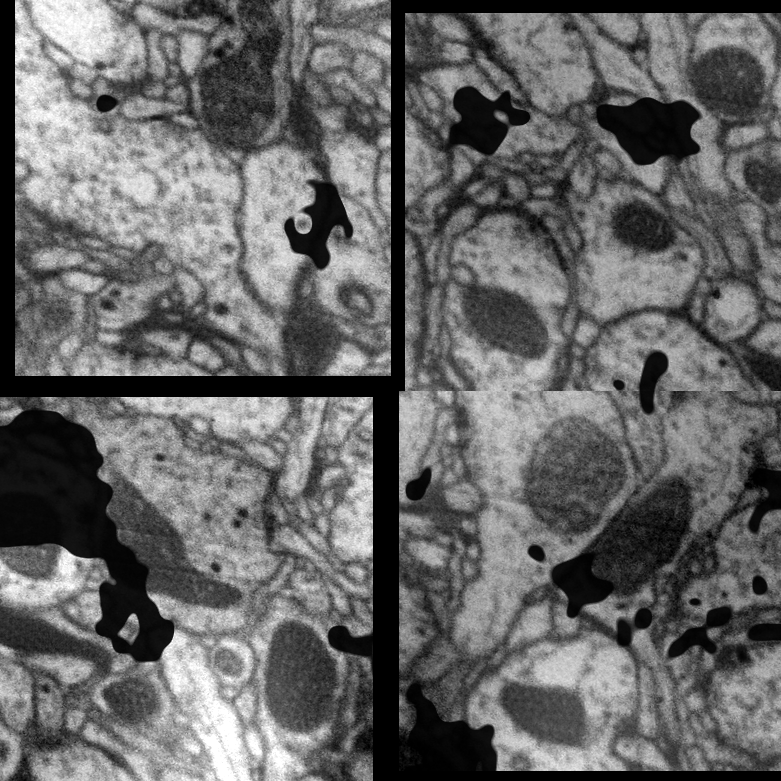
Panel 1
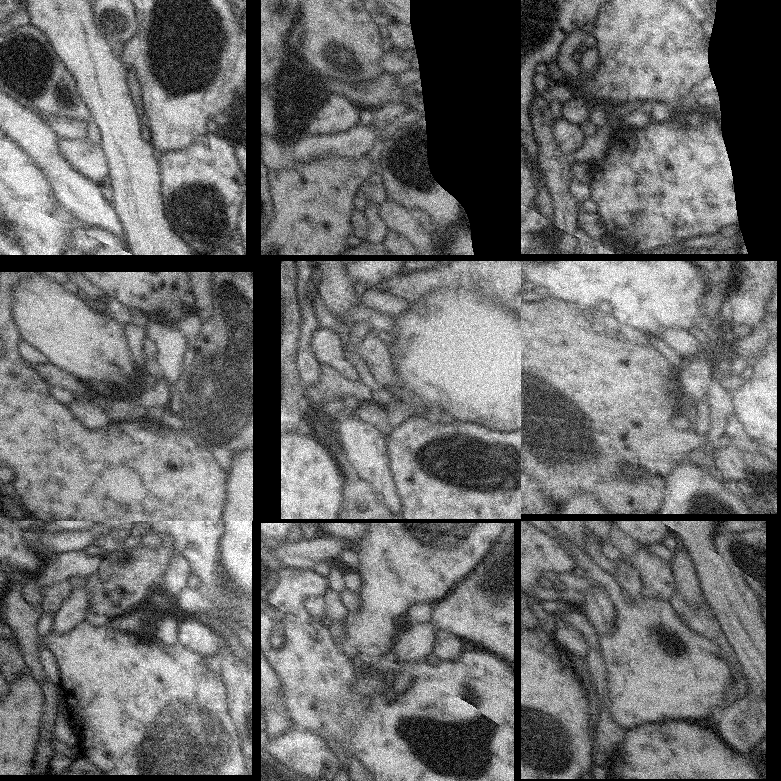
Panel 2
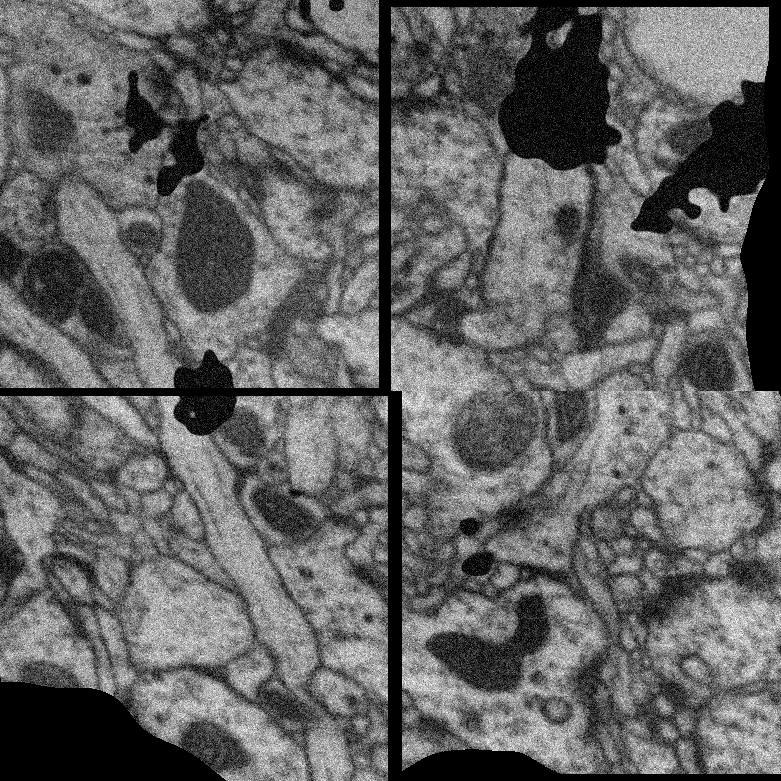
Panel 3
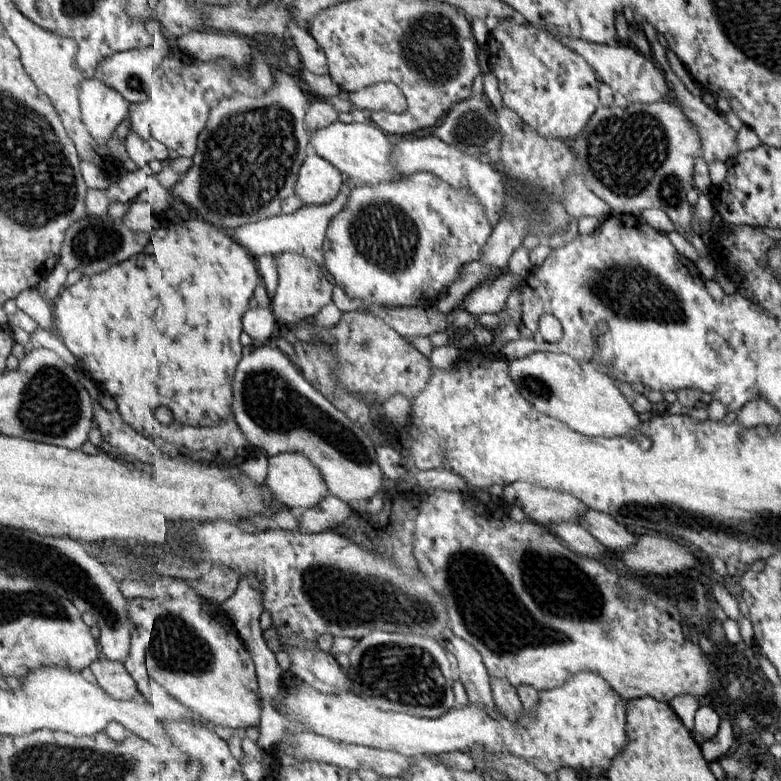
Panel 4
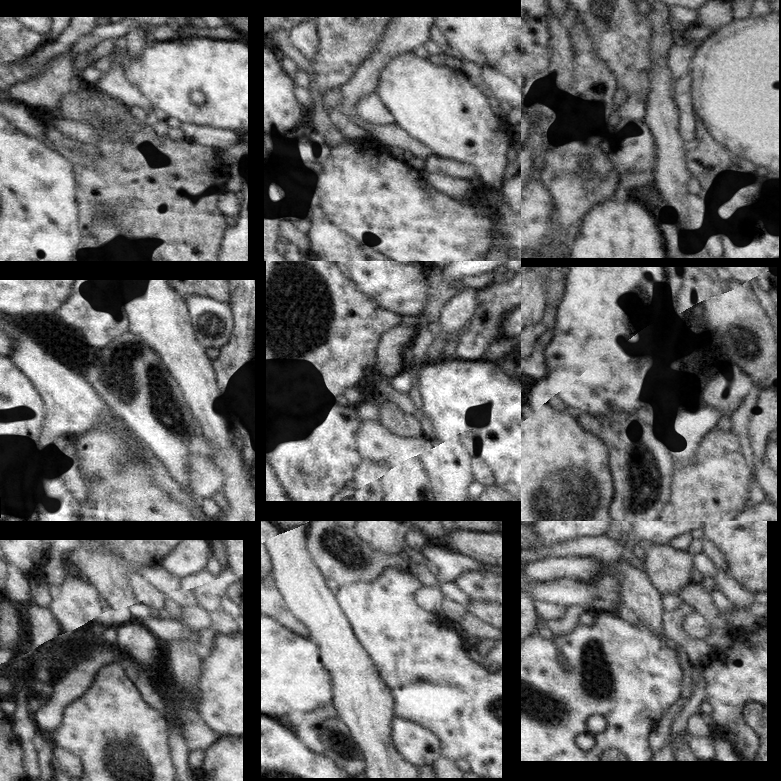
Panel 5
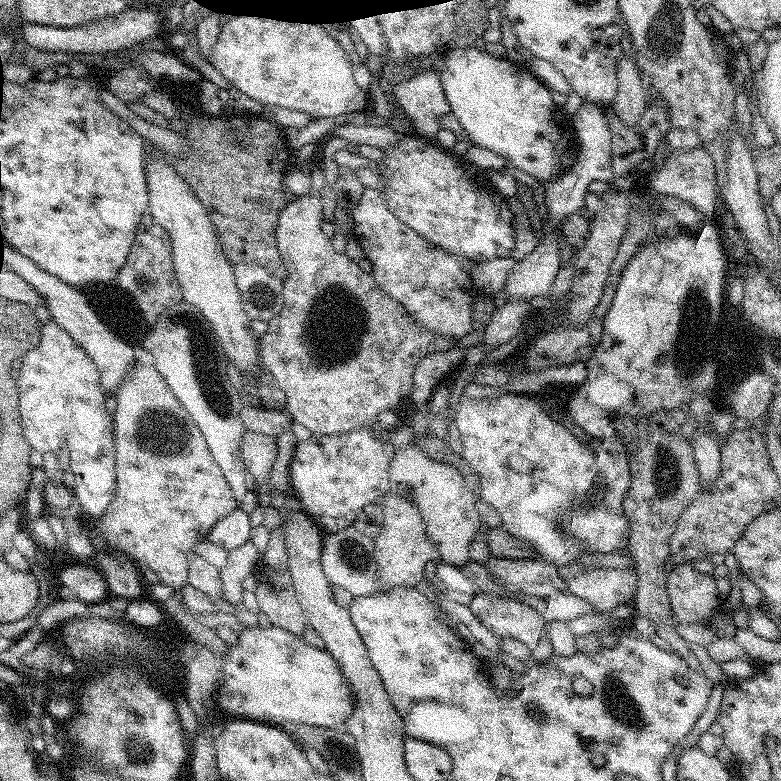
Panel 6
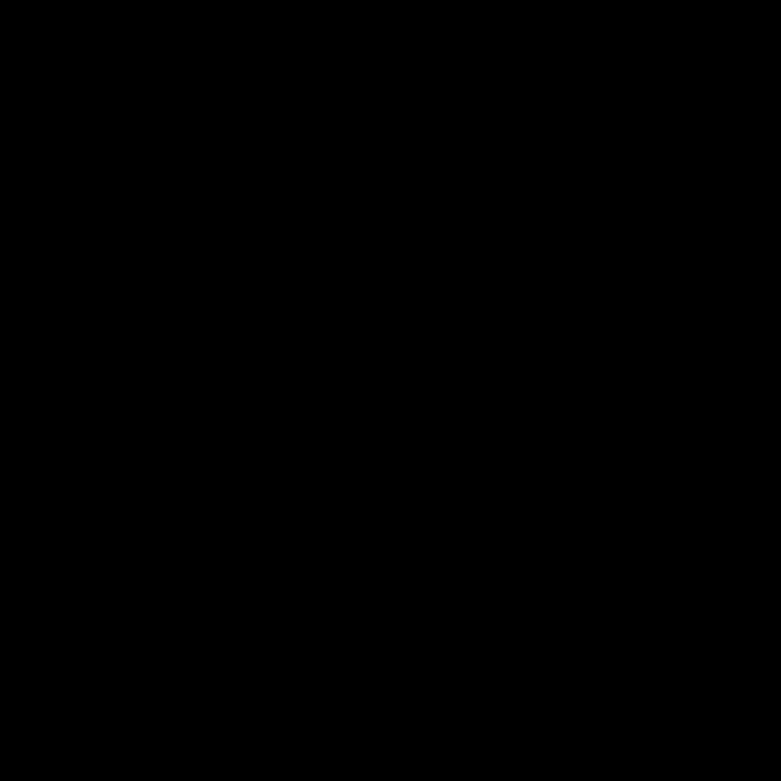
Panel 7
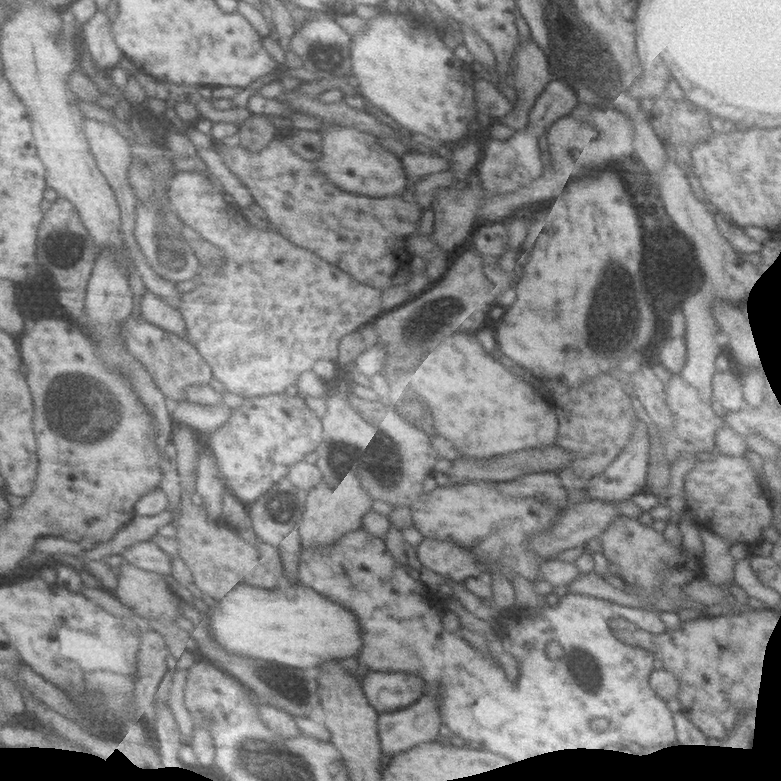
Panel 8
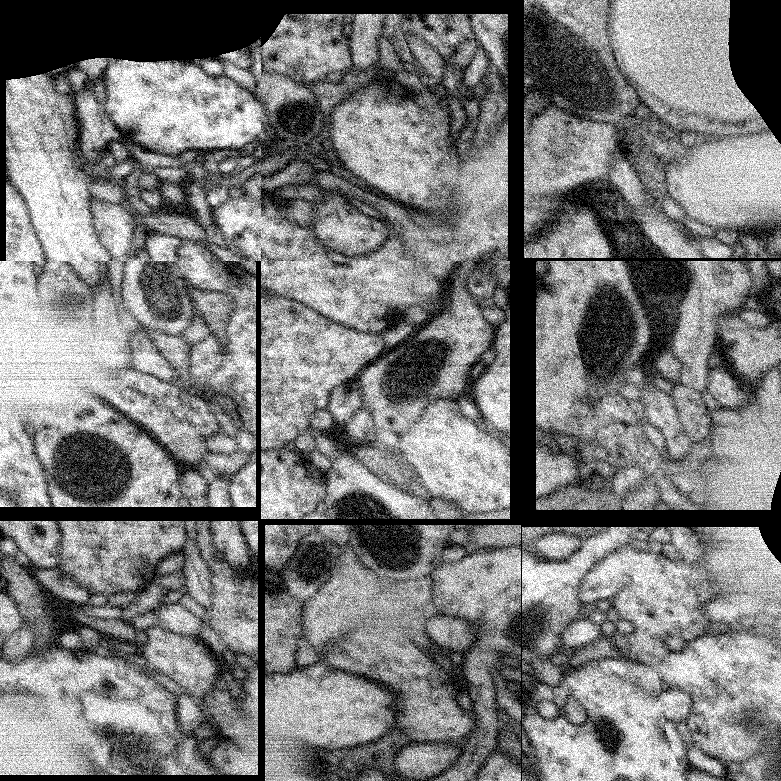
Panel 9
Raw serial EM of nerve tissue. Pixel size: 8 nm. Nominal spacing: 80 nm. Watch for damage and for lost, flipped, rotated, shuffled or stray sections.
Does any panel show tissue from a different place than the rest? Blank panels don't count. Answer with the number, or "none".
4

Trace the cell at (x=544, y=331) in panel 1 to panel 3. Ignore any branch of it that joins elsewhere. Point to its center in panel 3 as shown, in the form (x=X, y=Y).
(x=51, y=667)

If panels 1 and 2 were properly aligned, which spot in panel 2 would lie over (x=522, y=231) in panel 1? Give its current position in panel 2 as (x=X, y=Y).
(x=539, y=647)

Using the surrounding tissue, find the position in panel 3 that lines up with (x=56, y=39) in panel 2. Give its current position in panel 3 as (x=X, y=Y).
(x=83, y=257)

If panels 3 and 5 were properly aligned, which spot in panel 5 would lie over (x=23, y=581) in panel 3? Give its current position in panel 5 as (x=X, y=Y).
(x=94, y=650)

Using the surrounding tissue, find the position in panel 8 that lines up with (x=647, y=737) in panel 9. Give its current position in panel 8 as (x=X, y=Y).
(x=627, y=680)

